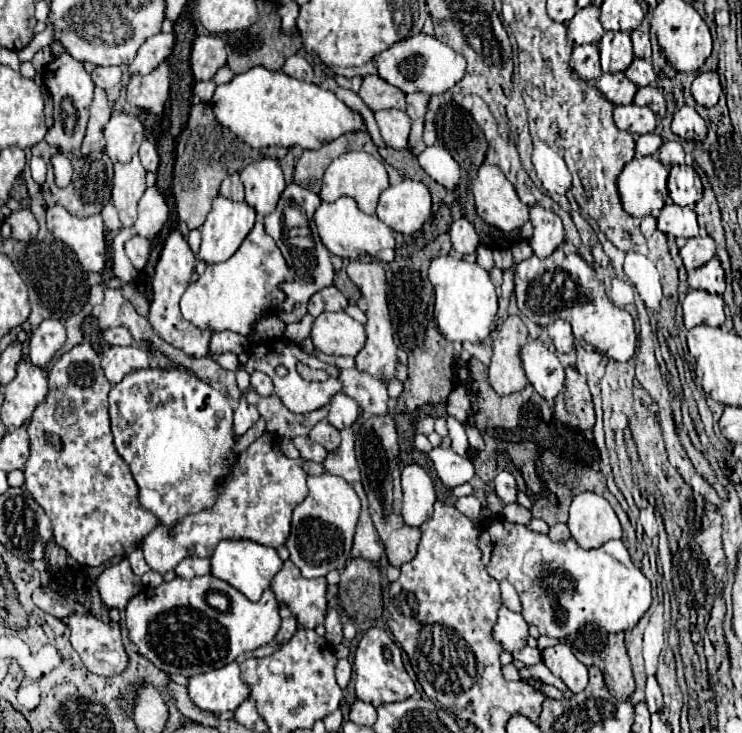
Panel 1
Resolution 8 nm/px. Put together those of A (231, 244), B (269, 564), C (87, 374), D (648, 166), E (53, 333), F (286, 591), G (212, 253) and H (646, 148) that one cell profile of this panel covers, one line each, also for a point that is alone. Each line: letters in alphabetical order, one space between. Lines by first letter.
A G
B
C
D
E
F
H

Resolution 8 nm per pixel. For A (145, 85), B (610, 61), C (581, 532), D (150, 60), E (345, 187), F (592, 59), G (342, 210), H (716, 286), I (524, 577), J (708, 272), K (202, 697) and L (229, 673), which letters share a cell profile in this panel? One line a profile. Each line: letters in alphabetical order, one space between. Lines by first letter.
A
B
C
D
E
F
G
H J
I
K L

